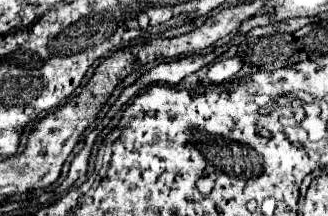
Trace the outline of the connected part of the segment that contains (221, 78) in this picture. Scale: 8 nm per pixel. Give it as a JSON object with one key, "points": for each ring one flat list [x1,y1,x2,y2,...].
{"points":[[227,58,227,60,219,60,213,62,207,70,207,78,211,82,225,82,229,80,233,74,237,74,241,68,241,60,239,58]]}

